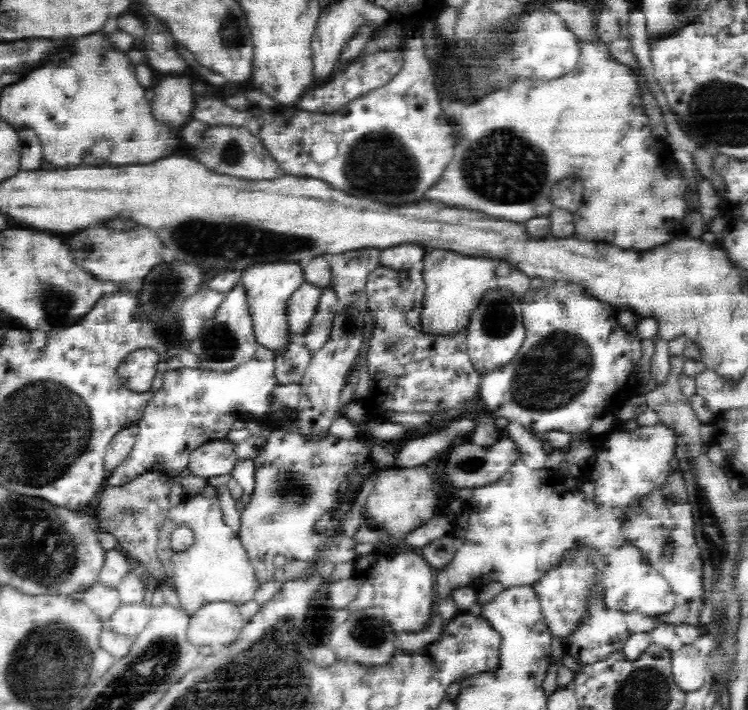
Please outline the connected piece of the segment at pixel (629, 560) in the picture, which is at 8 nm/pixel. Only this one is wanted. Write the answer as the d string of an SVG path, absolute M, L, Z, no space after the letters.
M630 546L617 550L618 554L610 554L610 563L605 566L603 587L605 588L605 601L609 609L618 609L626 613L656 616L670 612L674 606L674 595L670 592L666 579L658 574L646 562L638 550Z

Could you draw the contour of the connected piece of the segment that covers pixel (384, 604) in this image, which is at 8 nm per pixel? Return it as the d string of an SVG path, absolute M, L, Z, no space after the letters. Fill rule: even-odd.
M413 549L396 556L366 550L358 554L353 562L351 578L356 581L354 597L345 606L349 612L365 608L380 607L393 632L417 633L426 628L432 608L435 570L425 556L416 554Z

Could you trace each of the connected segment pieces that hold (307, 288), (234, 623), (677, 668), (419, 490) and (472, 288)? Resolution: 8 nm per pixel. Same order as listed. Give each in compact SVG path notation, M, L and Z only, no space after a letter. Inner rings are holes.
M302 284L286 304L286 331L289 340L303 339L315 316L321 290L312 284Z
M208 602L202 604L194 614L191 614L187 628L188 640L194 646L224 646L233 641L246 623L238 609L239 605L230 602Z
M690 644L671 651L670 666L676 685L684 692L698 690L704 684L709 672L708 664L706 664L708 659Z
M394 464L391 467L376 468L371 475L370 492L364 500L367 516L376 526L383 528L383 534L392 538L406 538L424 522L434 518L438 510L438 494L434 491L434 478L428 468L415 466L402 468Z
M438 247L430 248L420 264L426 284L421 318L423 329L436 331L437 334L465 332L471 315L481 304L482 295L493 287L496 262L489 255L468 255Z

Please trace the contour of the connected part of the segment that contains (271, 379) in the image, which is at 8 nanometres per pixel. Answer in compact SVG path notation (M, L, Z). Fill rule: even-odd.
M258 347L257 353L252 360L245 365L239 366L230 372L219 373L207 371L200 367L183 367L168 371L164 377L162 388L148 401L144 417L138 422L138 434L130 454L108 475L106 484L110 486L122 486L144 474L158 458L165 462L165 474L171 477L178 475L182 468L189 463L189 456L200 446L209 441L224 439L234 423L238 421L240 413L250 413L262 416L270 408L273 401L274 389L278 388L279 382L275 375L275 358L277 352L268 348Z

